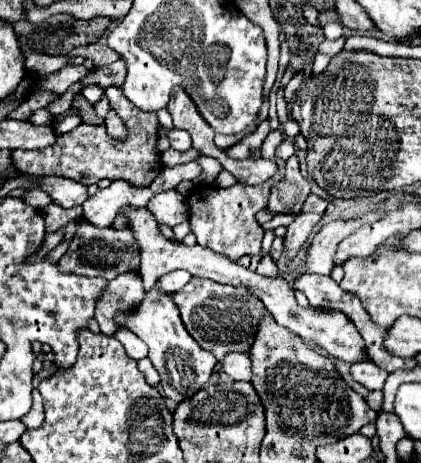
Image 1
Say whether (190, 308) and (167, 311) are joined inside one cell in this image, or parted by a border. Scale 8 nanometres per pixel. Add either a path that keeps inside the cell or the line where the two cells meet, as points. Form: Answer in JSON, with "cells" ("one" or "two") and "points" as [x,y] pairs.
{"cells":"two","points":[[174,294],[175,304],[178,306],[181,320],[187,332],[193,336],[203,350],[214,354],[218,361]]}

